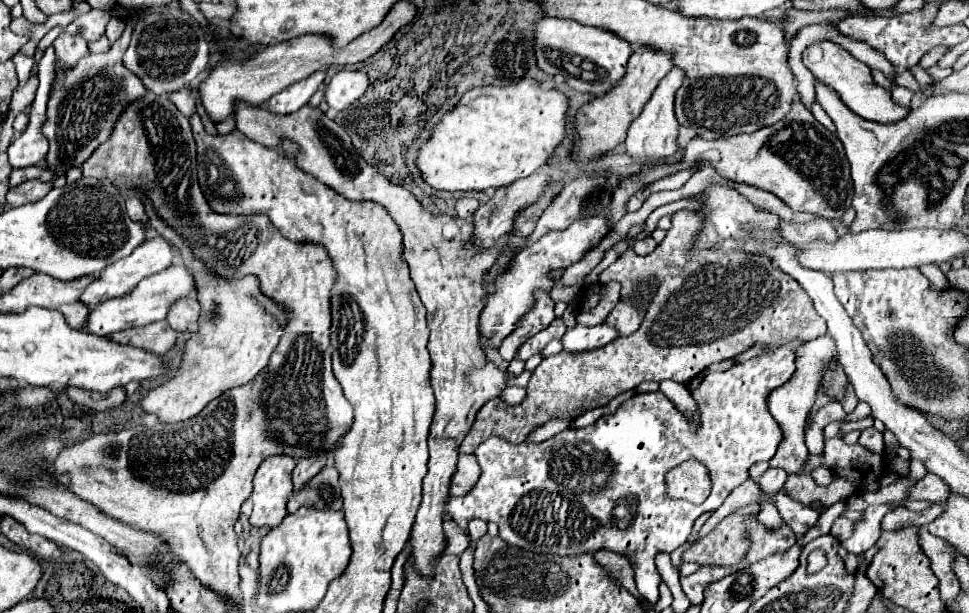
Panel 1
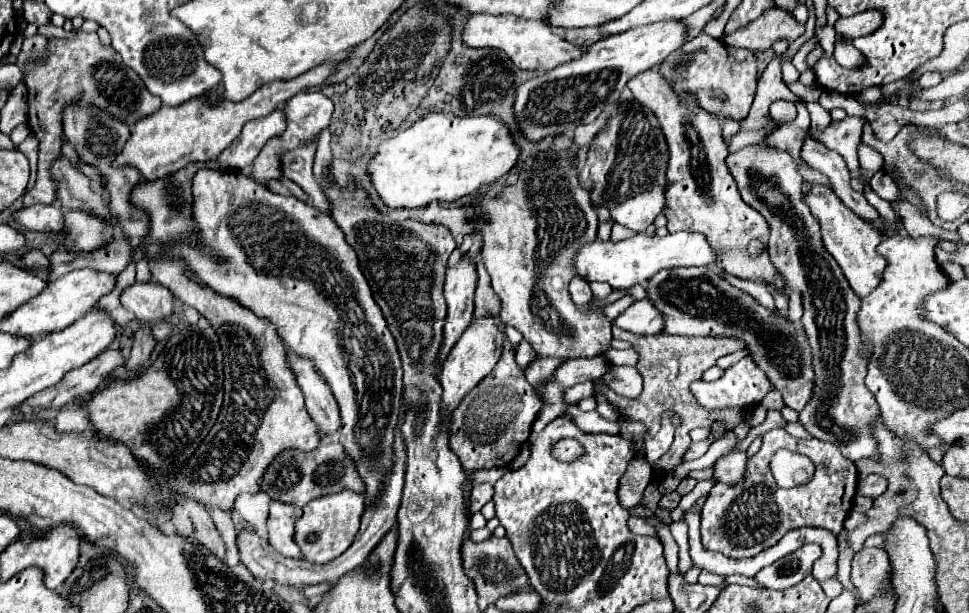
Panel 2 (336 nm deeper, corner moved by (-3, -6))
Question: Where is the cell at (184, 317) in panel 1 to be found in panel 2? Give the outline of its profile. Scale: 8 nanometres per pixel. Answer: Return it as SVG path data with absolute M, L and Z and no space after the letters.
M135 282L131 288L127 288L121 296L123 308L131 310L135 318L143 324L157 324L171 320L173 308L175 308L175 296L169 288L157 284L157 282Z

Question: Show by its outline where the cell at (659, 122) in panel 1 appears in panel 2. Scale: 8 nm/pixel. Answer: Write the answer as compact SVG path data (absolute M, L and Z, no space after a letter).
M655 186L649 192L627 198L619 204L617 210L611 210L611 216L617 224L623 224L635 232L645 232L649 224L663 212L665 208L665 190L663 186Z

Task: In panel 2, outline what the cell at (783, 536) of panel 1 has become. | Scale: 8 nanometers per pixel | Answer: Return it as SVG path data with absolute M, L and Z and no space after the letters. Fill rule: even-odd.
M783 428L771 430L763 436L761 450L747 460L747 472L745 482L737 486L727 484L715 484L709 492L709 498L705 500L703 514L701 514L701 540L707 550L721 552L729 558L751 558L757 556L761 550L775 546L789 530L803 528L803 526L821 526L831 530L833 534L839 534L843 528L843 520L847 518L851 506L853 506L853 494L851 500L845 498L847 478L857 478L855 464L841 456L837 446L831 446L831 442L823 440L801 440L787 434ZM785 448L806 455L815 464L815 476L803 486L795 488L779 488L771 468L769 460L771 456Z

